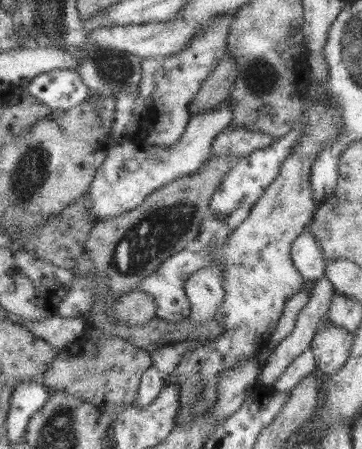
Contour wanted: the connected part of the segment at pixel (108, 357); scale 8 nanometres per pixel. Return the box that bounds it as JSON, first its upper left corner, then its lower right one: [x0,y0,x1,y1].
[43,337,153,420]

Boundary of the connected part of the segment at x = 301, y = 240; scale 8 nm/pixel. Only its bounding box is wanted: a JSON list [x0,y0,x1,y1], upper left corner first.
[291,228,326,293]

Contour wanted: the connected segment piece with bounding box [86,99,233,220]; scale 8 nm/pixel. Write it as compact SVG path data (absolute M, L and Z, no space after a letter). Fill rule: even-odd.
M229 99L217 108L192 114L184 134L172 148L160 148L149 143L139 147L136 142L130 141L113 144L103 164L97 168L86 192L89 216L100 220L128 212L140 206L149 194L160 187L183 176L196 173L211 157L212 141L231 124L232 115Z

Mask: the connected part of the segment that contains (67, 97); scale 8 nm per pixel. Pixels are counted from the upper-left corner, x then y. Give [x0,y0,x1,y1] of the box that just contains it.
[26,68,90,112]

